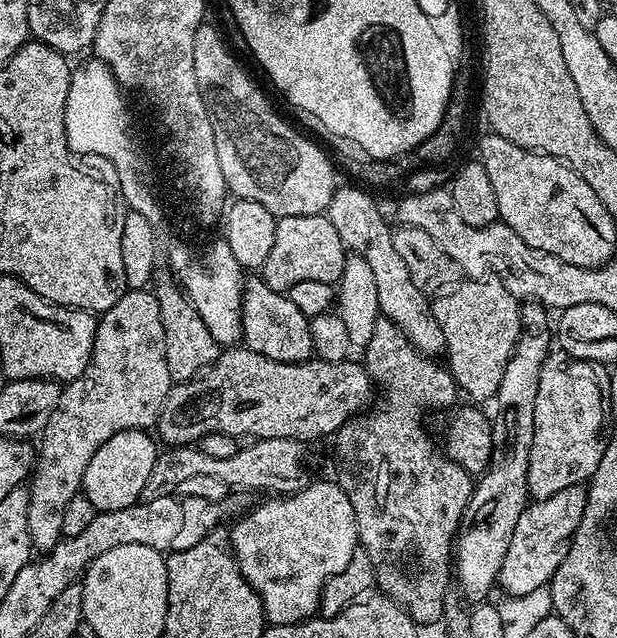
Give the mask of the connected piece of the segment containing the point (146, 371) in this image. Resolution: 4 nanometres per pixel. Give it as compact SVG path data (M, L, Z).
M148 289L127 290L118 305L99 316L90 361L84 372L61 390L58 409L50 413L50 421L39 436L40 447L38 443L28 487L28 532L37 552L53 551L60 542L66 501L81 494L90 457L94 457L94 453L98 453L98 449L118 433L151 428L173 386L170 365L166 365L166 333L162 329L162 313L155 294Z

